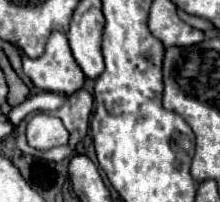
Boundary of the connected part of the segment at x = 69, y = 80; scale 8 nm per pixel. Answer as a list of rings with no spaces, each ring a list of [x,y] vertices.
[[[53,32],[49,36],[45,54],[41,58],[27,58],[21,48],[17,48],[17,52],[21,56],[25,74],[37,88],[45,92],[71,96],[85,82],[85,76],[69,50],[67,36],[61,32]]]

